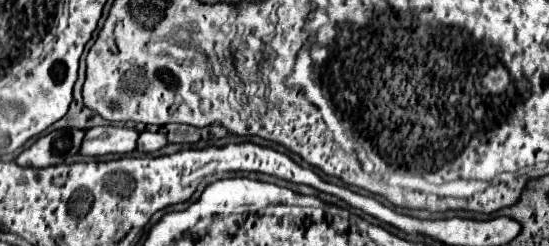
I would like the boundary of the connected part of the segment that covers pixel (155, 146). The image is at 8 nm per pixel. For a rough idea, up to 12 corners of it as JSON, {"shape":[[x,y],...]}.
{"shape":[[141,132],[137,150],[149,154],[167,146],[161,132]]}

